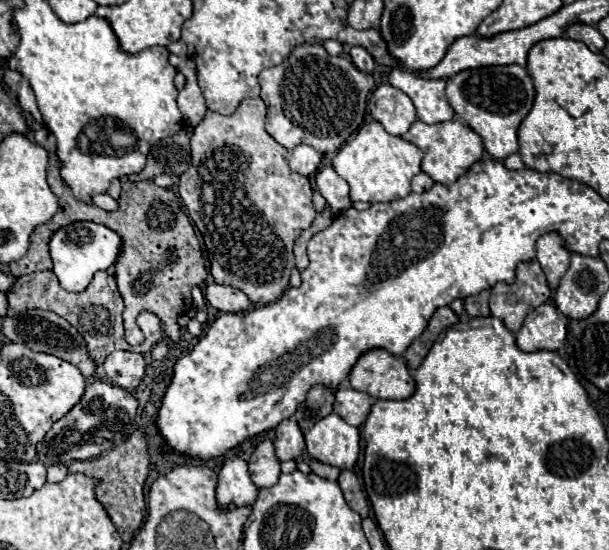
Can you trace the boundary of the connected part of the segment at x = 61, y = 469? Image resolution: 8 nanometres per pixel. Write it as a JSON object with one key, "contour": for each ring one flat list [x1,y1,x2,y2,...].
{"contour":[[58,463,58,465,50,465,48,467,48,483,58,483,58,481,64,481,68,475,68,469,64,463]]}

